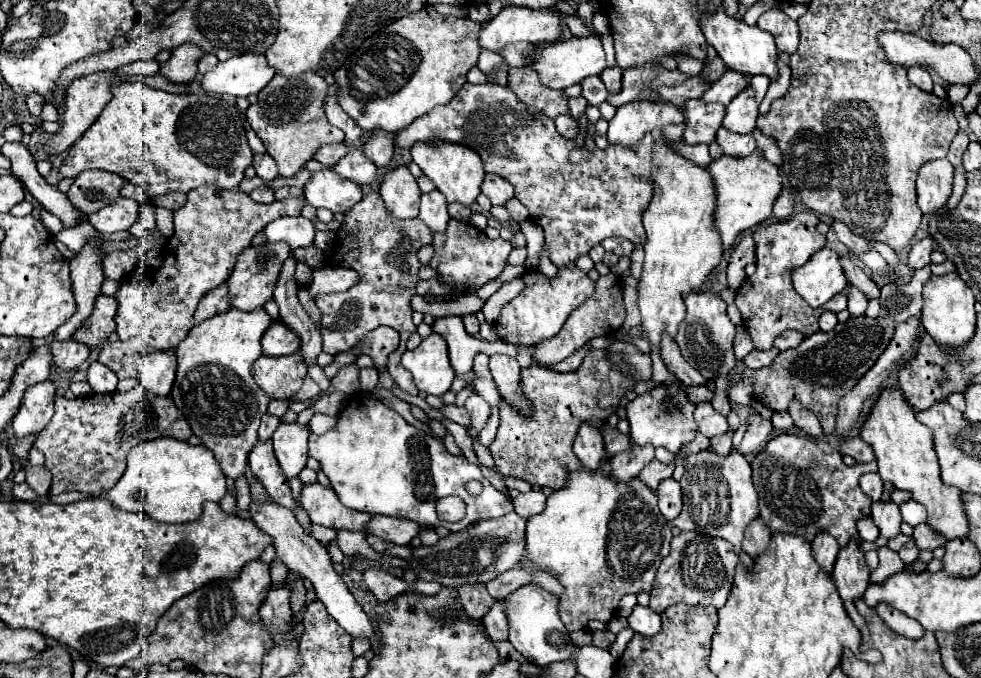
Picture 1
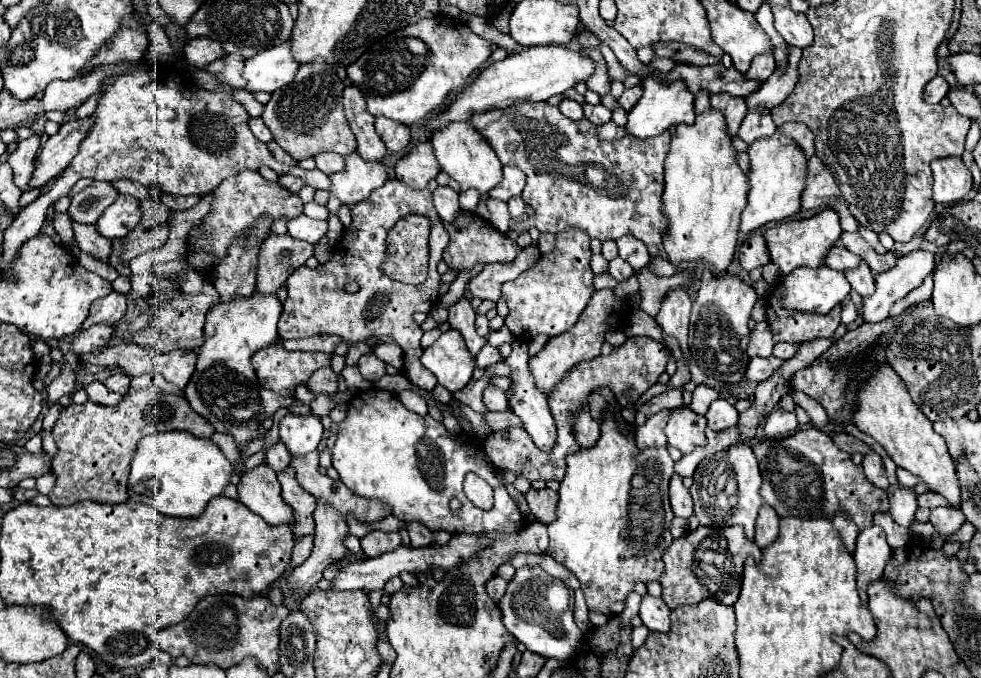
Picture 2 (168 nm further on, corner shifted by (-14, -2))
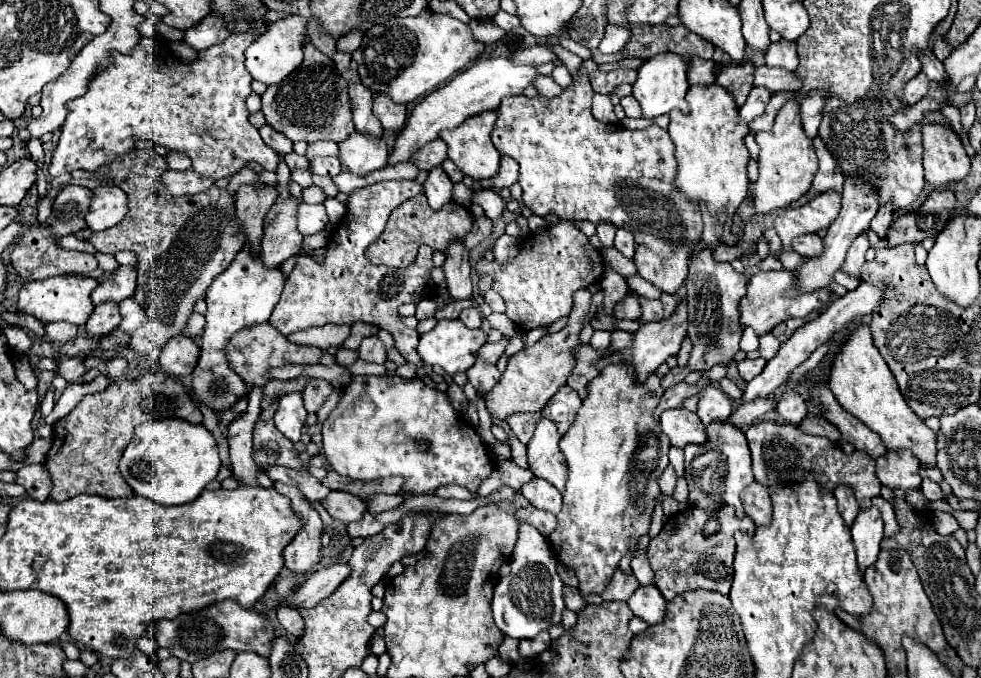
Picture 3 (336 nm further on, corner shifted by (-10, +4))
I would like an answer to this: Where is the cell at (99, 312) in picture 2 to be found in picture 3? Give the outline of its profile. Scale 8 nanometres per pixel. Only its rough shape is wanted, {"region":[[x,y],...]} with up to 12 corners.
{"region":[[120,267],[92,293],[92,303],[120,303],[136,291],[136,269]]}

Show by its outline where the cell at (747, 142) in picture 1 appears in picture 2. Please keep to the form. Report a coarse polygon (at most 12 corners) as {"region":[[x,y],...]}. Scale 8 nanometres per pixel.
{"region":[[748,109],[738,137],[752,145],[776,133],[770,111]]}

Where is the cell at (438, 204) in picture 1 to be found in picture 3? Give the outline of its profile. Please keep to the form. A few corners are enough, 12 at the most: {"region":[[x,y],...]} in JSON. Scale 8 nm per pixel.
{"region":[[434,167],[424,183],[430,207],[442,209],[452,201],[452,181]]}

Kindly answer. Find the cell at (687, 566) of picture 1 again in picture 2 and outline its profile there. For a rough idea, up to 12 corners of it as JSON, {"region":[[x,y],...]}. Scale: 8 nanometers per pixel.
{"region":[[740,525],[696,527],[664,551],[670,609],[734,605],[750,541]]}

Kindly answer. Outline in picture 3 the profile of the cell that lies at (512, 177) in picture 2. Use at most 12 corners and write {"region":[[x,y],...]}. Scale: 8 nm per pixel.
{"region":[[502,157],[500,171],[480,187],[502,189],[518,181],[518,163]]}

